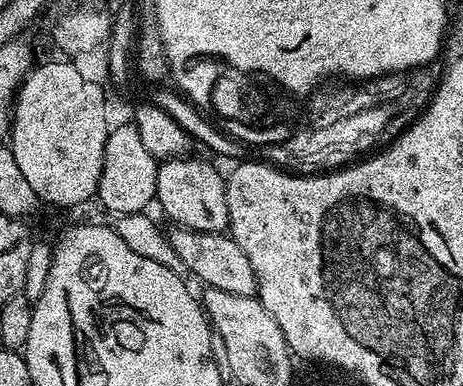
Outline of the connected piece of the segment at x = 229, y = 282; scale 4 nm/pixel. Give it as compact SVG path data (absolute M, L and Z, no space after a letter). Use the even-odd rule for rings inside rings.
M173 226L167 232L170 245L174 245L174 251L179 264L184 265L196 279L204 282L205 288L223 289L225 293L238 293L239 295L257 294L256 274L254 265L250 265L250 257L238 245L231 234L218 231L195 231L189 227Z

